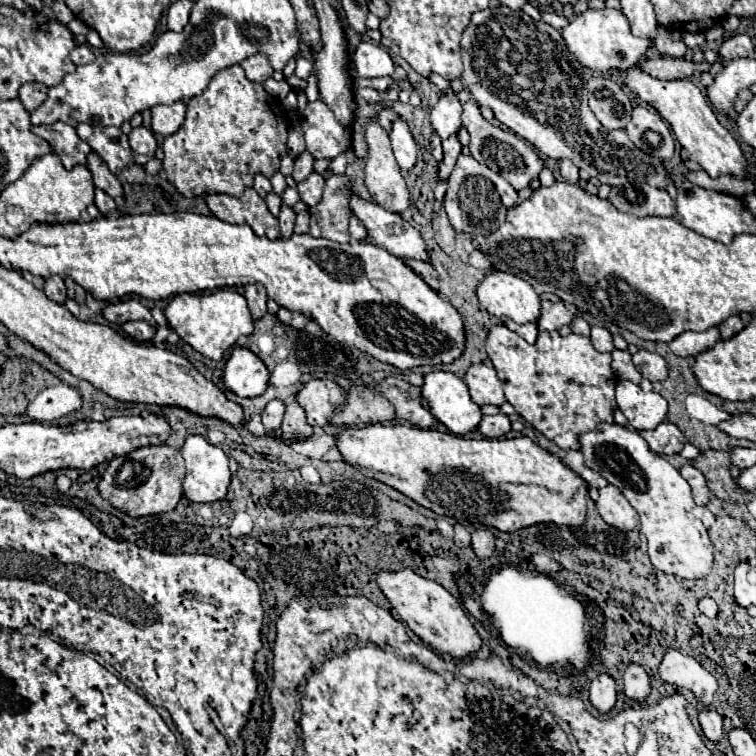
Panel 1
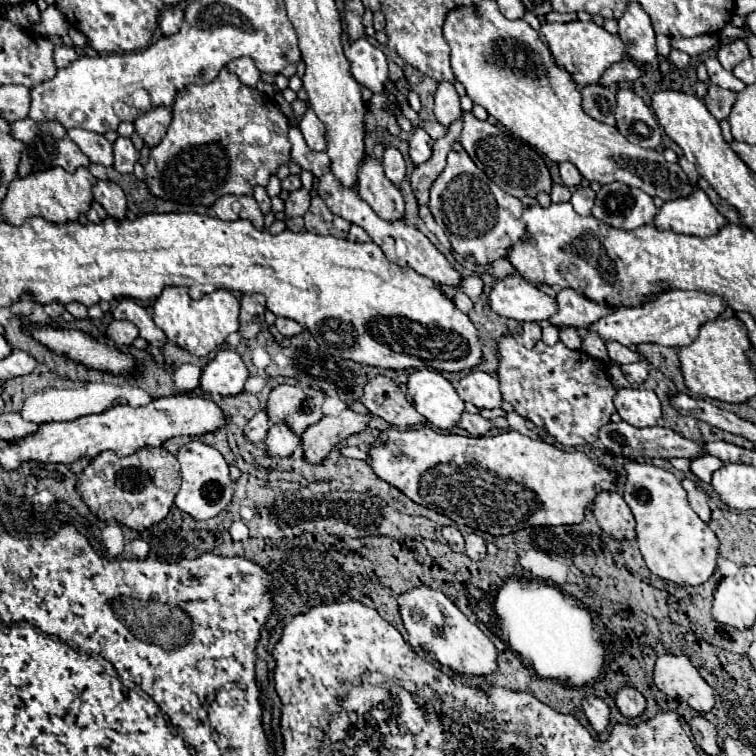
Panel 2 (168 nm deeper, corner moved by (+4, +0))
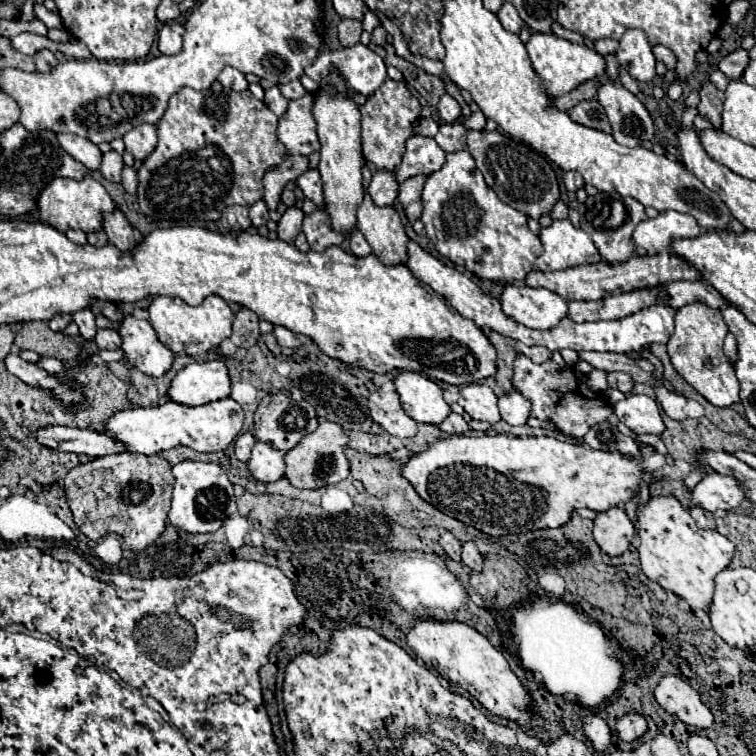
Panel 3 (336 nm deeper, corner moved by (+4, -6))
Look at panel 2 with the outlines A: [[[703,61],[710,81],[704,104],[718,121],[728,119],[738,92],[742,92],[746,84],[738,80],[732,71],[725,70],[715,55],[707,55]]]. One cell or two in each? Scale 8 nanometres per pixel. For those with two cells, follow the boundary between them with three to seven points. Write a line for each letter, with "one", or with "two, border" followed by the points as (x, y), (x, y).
A: two, border (710, 83), (716, 83), (723, 88), (737, 93)

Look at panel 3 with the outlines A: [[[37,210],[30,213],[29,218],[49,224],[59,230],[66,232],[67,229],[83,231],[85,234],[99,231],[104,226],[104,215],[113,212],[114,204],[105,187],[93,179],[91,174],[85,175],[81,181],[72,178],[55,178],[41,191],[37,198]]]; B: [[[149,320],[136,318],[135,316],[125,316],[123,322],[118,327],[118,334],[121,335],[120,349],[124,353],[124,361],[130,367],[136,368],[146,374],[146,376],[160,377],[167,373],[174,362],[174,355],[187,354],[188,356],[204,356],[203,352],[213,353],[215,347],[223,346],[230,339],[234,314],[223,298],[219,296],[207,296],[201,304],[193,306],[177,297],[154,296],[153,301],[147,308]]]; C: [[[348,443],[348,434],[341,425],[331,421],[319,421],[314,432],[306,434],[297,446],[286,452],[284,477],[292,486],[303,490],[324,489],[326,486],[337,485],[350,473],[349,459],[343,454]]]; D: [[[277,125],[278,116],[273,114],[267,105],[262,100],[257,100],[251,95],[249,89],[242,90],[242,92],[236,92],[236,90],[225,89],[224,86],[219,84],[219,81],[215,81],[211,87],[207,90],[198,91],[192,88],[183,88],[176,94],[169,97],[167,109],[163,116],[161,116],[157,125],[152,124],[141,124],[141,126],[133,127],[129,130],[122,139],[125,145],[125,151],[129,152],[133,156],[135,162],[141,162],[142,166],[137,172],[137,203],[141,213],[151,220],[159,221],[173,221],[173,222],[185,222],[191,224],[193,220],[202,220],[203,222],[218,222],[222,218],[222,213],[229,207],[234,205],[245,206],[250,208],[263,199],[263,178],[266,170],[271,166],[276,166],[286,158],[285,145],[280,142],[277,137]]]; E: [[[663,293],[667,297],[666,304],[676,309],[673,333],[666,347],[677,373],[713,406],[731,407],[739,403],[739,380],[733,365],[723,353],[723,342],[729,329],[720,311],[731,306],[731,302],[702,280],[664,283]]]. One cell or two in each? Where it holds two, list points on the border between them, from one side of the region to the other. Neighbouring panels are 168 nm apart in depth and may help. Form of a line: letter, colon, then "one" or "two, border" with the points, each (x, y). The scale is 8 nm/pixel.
A: one
B: two, border (149, 320), (156, 337), (174, 354)
C: one
D: two, border (156, 125), (156, 144), (141, 160)
E: two, border (675, 308), (681, 307), (690, 301), (702, 301), (719, 311)

